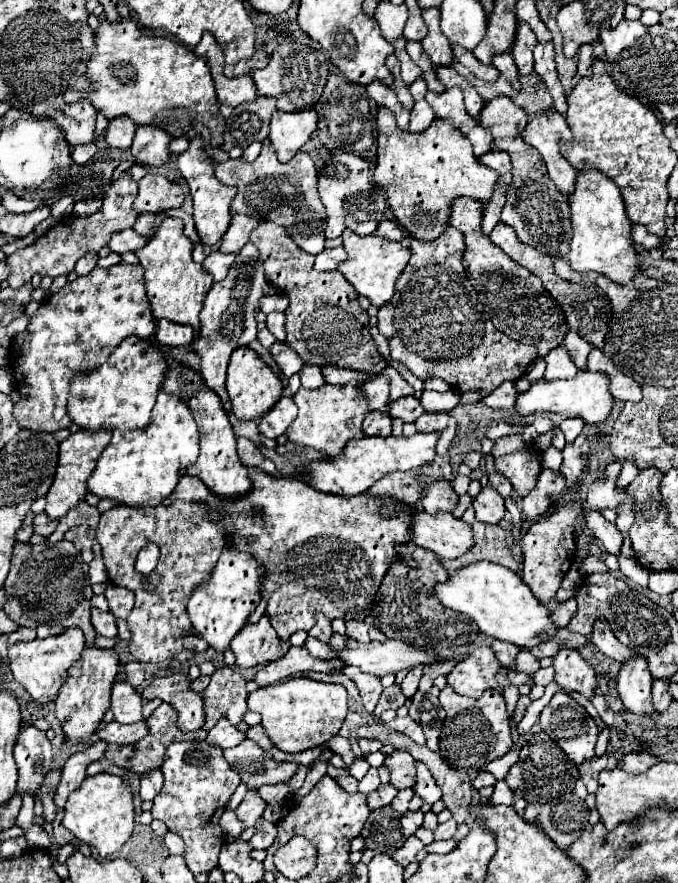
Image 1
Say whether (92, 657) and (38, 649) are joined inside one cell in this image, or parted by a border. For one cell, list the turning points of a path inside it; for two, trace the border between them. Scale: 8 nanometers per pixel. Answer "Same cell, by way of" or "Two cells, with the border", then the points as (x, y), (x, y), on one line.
Two cells, with the border (54, 702), (59, 695), (61, 686), (68, 679), (70, 669), (75, 662), (81, 659), (81, 654), (86, 648)

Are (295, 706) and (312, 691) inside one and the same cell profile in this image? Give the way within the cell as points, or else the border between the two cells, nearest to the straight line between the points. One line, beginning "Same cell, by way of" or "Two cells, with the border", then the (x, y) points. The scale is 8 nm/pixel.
Same cell, by way of (307, 705)

